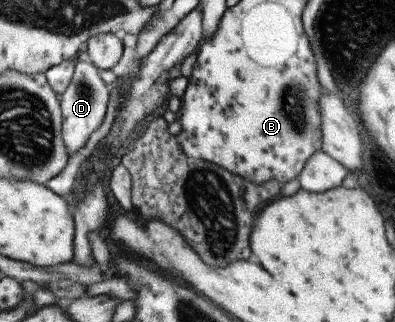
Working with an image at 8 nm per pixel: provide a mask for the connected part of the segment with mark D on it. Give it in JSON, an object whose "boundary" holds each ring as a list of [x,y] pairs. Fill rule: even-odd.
{"boundary":[[[75,61],[71,80],[58,97],[61,113],[61,140],[67,150],[67,158],[82,148],[91,133],[103,123],[107,98],[108,88],[99,77],[99,70],[90,62]]]}

